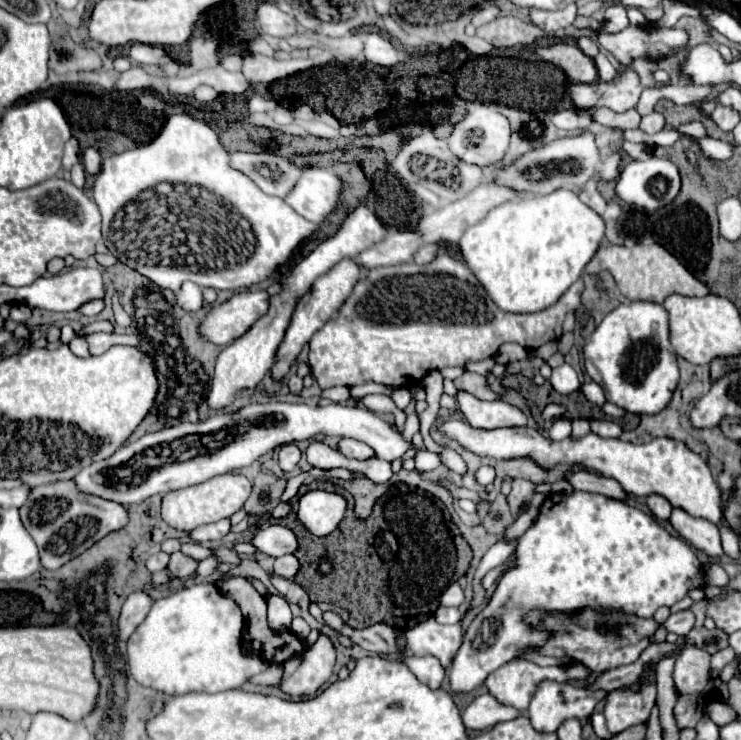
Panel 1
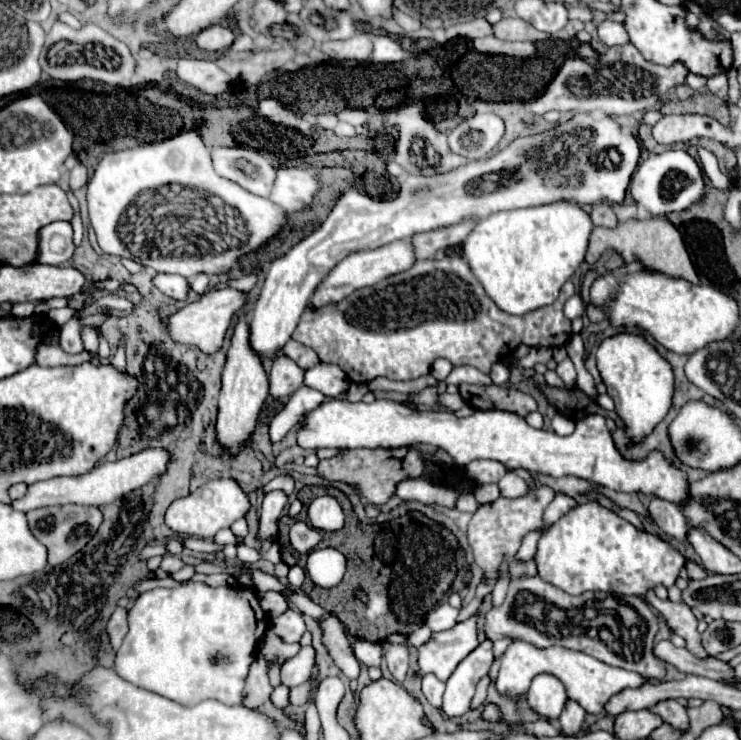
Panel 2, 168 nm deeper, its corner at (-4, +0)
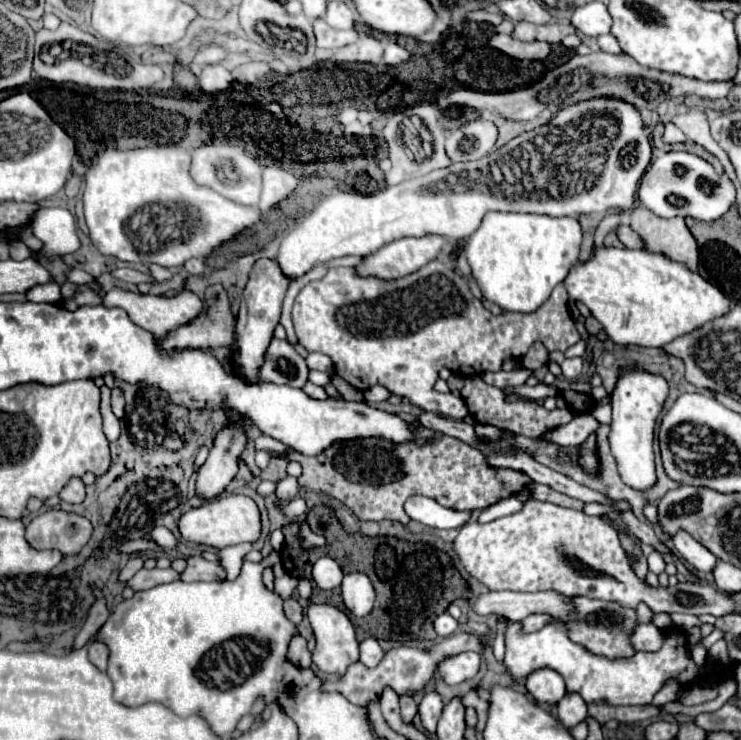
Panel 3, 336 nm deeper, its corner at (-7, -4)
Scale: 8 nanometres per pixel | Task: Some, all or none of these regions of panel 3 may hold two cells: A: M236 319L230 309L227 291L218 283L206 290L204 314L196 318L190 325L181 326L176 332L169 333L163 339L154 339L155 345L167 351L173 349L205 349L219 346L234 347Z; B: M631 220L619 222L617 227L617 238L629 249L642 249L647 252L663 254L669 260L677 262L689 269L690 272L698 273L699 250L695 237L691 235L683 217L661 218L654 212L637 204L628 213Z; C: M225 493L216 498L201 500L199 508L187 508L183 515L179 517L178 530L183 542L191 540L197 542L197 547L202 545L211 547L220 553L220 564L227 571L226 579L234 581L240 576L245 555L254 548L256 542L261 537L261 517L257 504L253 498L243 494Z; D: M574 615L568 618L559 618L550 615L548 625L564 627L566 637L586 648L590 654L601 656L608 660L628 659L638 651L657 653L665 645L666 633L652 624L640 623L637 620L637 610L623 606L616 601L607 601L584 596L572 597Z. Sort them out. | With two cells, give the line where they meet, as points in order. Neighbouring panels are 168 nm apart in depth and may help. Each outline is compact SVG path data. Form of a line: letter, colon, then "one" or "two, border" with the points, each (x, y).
A: one
B: two, border (628, 221), (629, 227), (640, 238), (641, 247)
C: two, border (254, 544), (249, 541), (240, 541), (227, 545), (218, 551)
D: two, border (640, 623), (636, 627), (631, 639), (632, 646), (637, 651)

